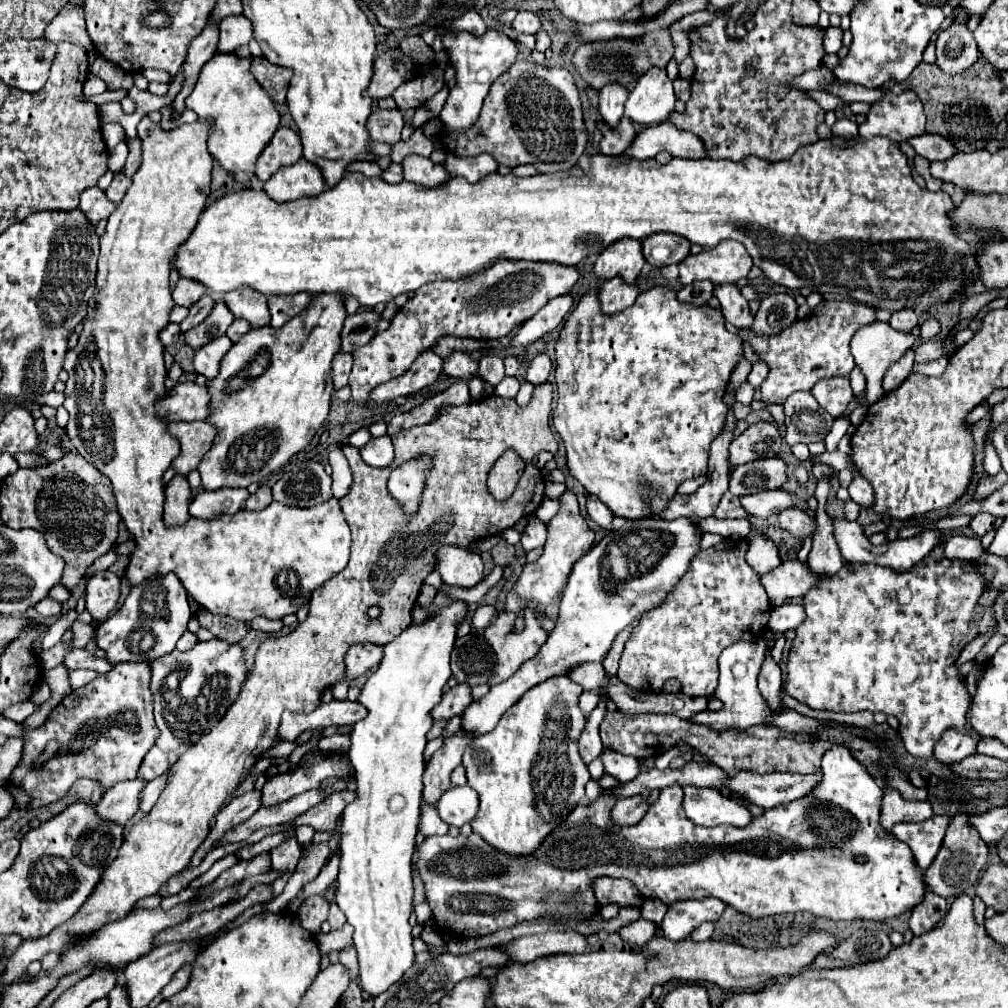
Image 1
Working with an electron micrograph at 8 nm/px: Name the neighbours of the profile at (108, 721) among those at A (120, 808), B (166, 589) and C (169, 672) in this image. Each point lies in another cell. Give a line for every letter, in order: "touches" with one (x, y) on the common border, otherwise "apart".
A: touches (120, 782)
B: touches (131, 661)
C: touches (153, 704)

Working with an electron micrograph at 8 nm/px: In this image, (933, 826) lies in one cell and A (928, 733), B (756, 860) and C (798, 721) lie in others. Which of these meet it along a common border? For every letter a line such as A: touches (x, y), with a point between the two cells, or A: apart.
A: apart
B: touches (910, 849)
C: apart

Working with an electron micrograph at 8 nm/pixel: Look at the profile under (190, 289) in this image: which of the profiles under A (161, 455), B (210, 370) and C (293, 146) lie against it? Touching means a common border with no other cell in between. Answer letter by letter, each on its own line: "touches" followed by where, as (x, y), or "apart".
A: touches (173, 298)
B: apart
C: apart

